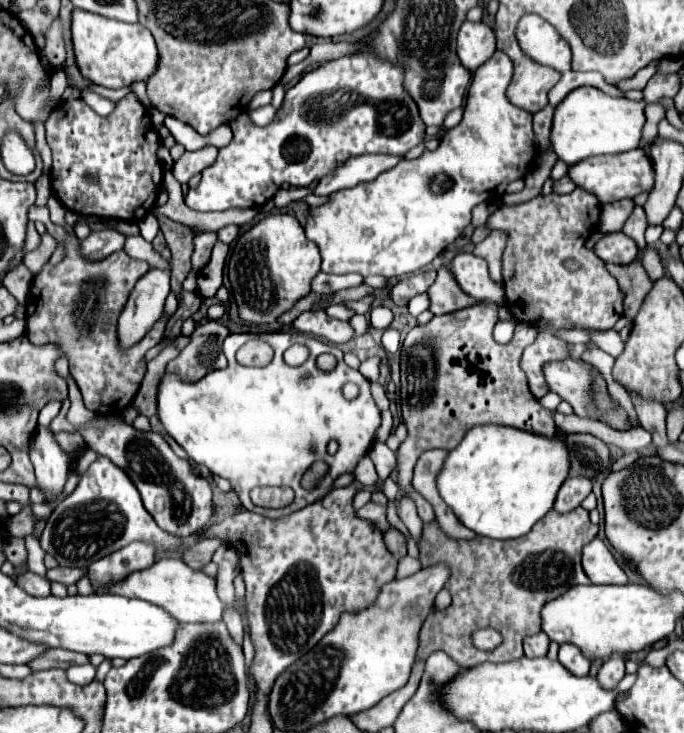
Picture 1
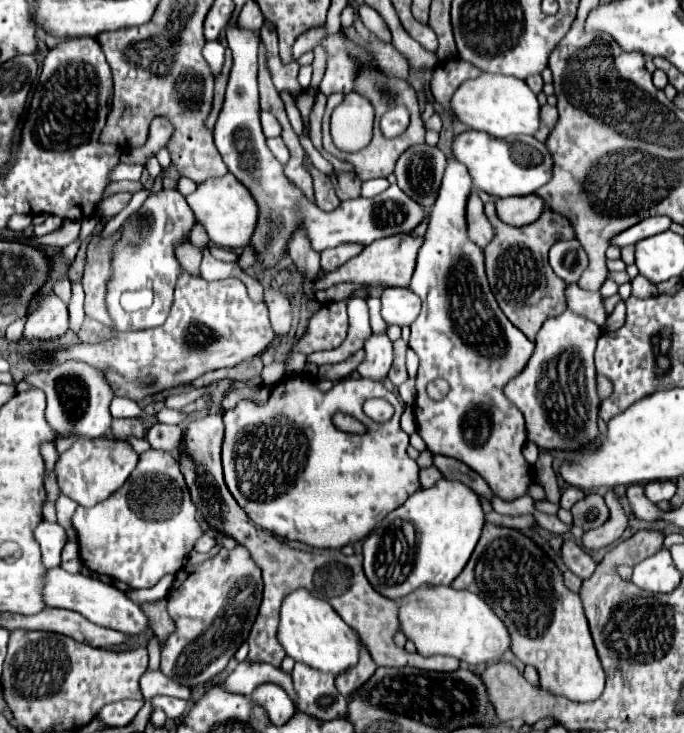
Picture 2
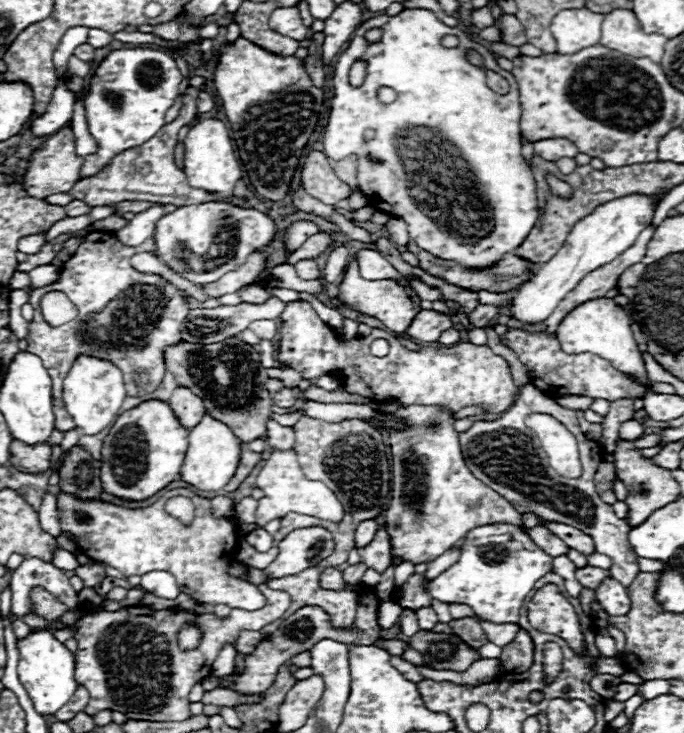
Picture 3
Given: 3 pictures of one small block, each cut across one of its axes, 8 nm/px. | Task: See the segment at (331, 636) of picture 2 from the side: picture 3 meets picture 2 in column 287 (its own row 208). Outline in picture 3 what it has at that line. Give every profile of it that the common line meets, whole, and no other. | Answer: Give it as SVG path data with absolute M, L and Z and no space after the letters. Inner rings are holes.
M632 194L624 198L616 198L612 202L606 202L604 206L598 206L588 218L582 218L580 222L574 224L572 232L568 234L562 250L552 256L544 266L532 274L532 278L516 292L512 304L510 304L510 316L528 324L538 324L544 322L554 308L558 306L560 300L592 270L612 262L618 254L628 250L638 234L650 226L652 216L654 216L654 206L652 198Z

